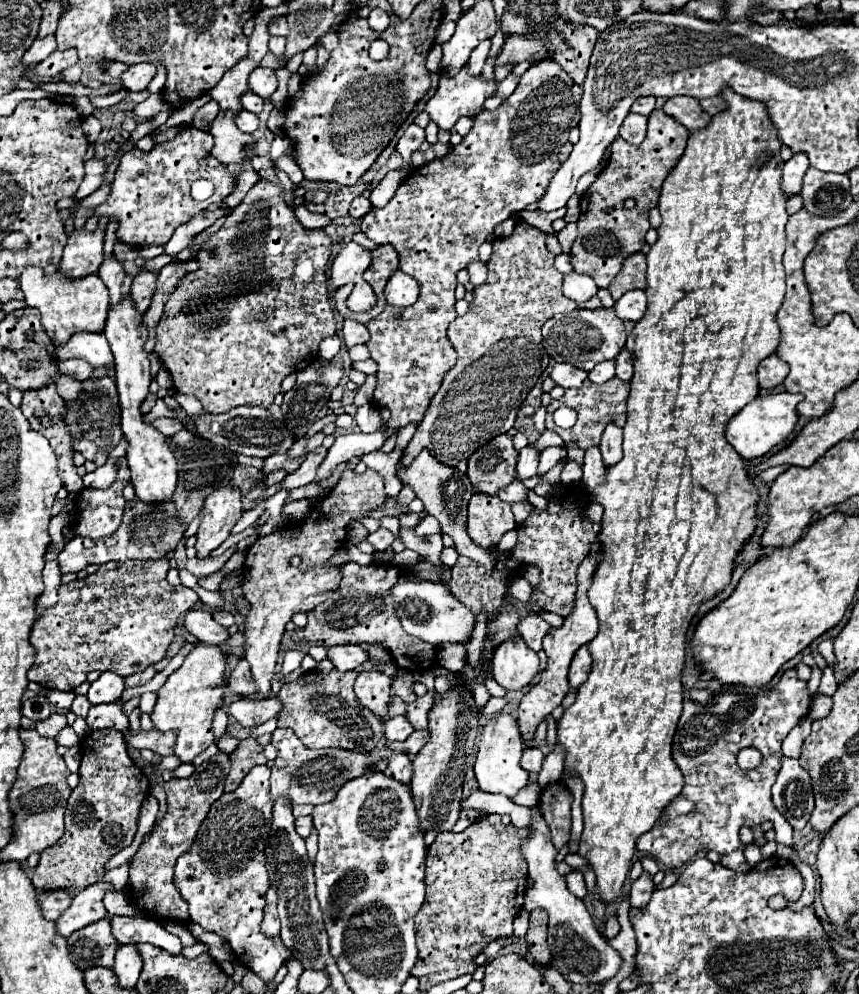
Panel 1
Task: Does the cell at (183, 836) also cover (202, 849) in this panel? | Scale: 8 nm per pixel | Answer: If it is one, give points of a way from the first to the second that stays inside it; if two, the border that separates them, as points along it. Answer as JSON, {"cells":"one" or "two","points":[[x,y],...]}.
{"cells":"two","points":[[187,902],[183,900],[182,894],[174,885],[175,866],[178,857],[187,853],[194,844],[210,807],[221,796]]}

